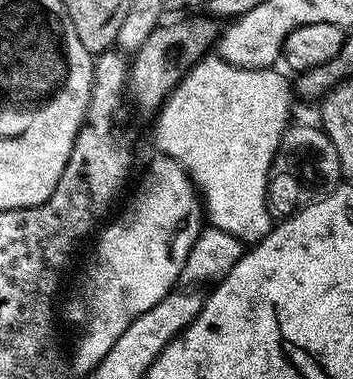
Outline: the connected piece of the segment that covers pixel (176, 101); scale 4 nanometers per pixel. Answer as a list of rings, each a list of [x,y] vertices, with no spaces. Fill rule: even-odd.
[[[219,57],[199,59],[168,94],[168,100],[154,119],[156,147],[160,150],[157,152],[184,166],[199,192],[207,222],[238,237],[245,245],[260,243],[274,226],[273,217],[267,211],[267,187],[280,139],[290,126],[294,100],[294,87],[287,79],[289,76],[283,70],[276,70],[272,67],[242,69]]]

